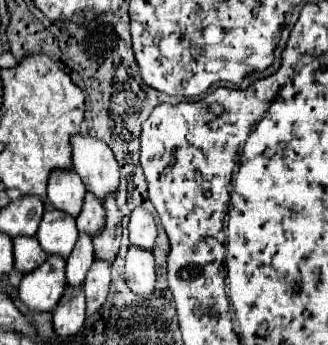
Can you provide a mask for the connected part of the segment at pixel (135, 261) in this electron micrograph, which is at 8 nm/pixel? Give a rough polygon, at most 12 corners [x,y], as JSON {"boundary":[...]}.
{"boundary":[[128,248],[126,282],[140,298],[156,290],[154,254]]}

